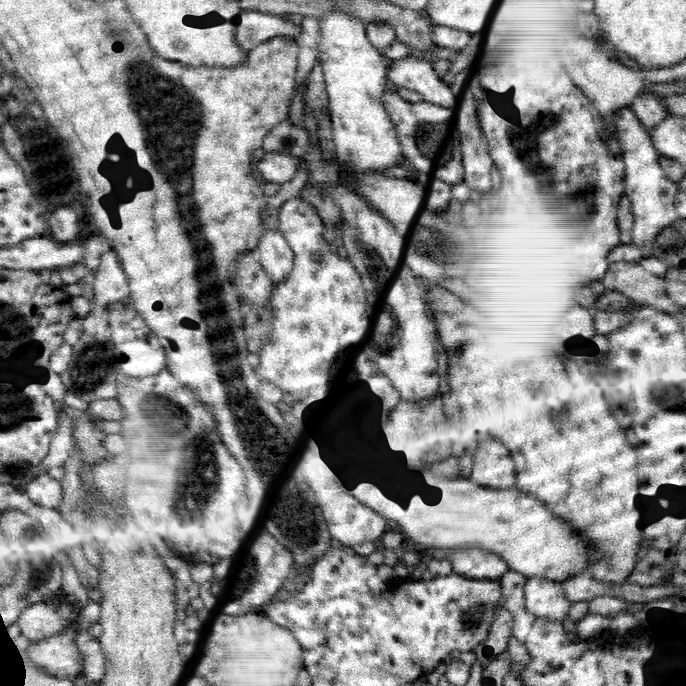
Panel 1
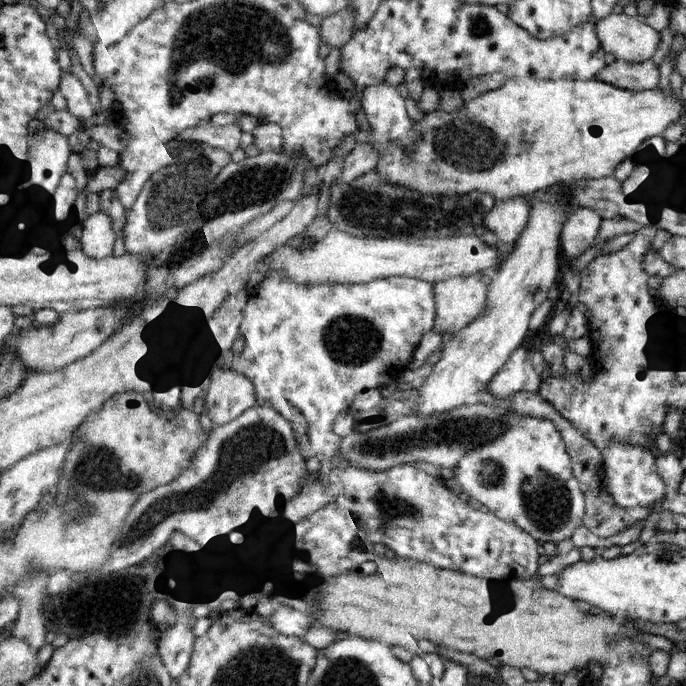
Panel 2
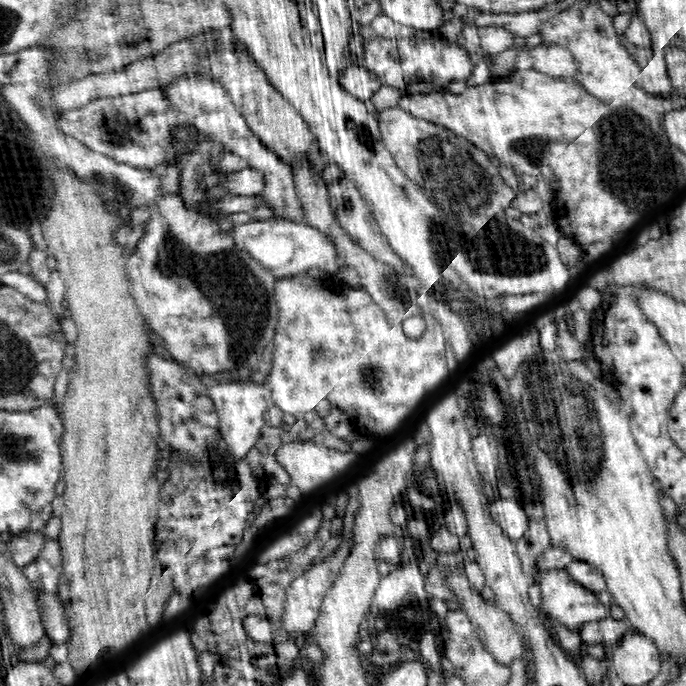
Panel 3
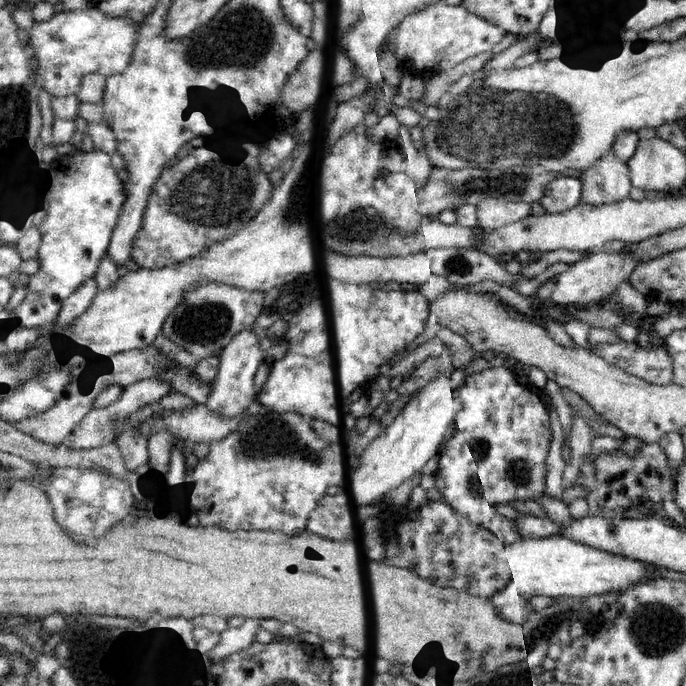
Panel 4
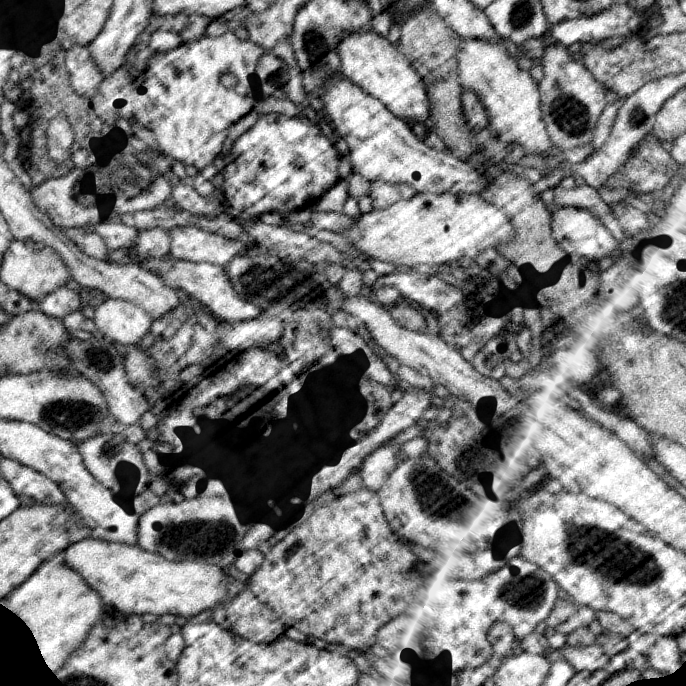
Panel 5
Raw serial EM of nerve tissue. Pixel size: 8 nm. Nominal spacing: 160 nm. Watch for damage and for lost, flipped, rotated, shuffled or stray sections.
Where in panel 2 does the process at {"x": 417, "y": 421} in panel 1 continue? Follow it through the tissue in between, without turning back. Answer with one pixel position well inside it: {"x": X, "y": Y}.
{"x": 461, "y": 299}

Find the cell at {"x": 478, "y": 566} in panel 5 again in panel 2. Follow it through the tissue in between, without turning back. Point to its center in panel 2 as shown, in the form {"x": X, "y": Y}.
{"x": 244, "y": 56}

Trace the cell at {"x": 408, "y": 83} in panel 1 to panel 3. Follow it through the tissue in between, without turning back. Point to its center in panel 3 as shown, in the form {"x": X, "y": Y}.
{"x": 362, "y": 85}

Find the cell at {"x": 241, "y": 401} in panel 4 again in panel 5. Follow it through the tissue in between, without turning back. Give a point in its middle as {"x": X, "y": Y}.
{"x": 377, "y": 467}

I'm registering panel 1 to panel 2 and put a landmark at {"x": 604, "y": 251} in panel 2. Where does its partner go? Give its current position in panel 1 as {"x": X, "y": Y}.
{"x": 476, "y": 589}

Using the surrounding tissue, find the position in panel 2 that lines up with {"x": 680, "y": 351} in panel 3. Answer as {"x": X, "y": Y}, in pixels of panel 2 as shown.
{"x": 468, "y": 2}

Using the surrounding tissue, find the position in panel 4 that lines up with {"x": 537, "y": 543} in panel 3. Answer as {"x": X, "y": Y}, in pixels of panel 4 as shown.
{"x": 589, "y": 183}

